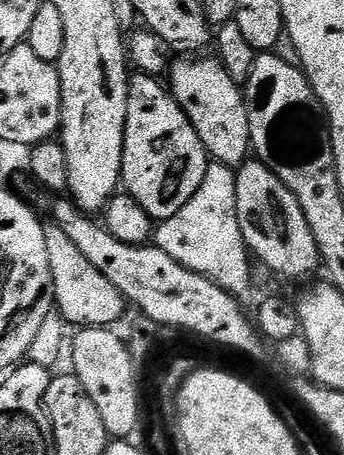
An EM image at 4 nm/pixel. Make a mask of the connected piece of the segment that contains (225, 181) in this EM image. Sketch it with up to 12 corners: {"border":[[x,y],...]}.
{"border":[[209,164],[154,244],[228,293],[252,285],[236,169]]}

